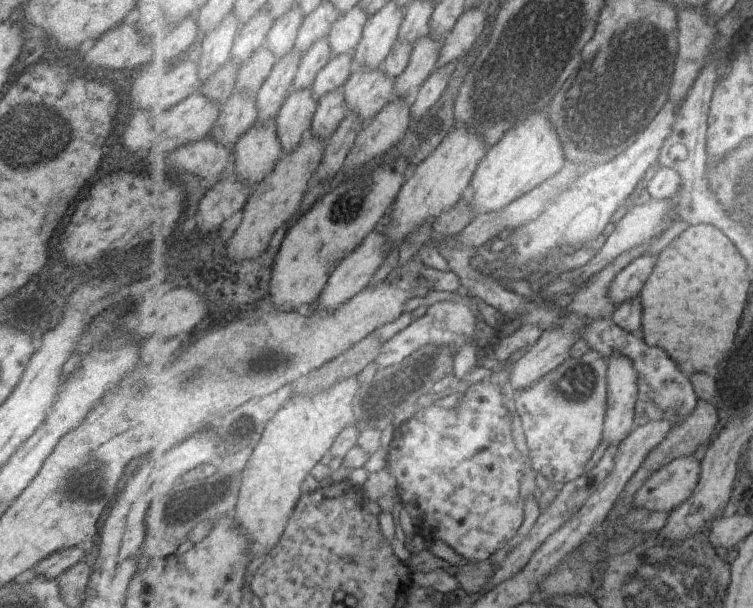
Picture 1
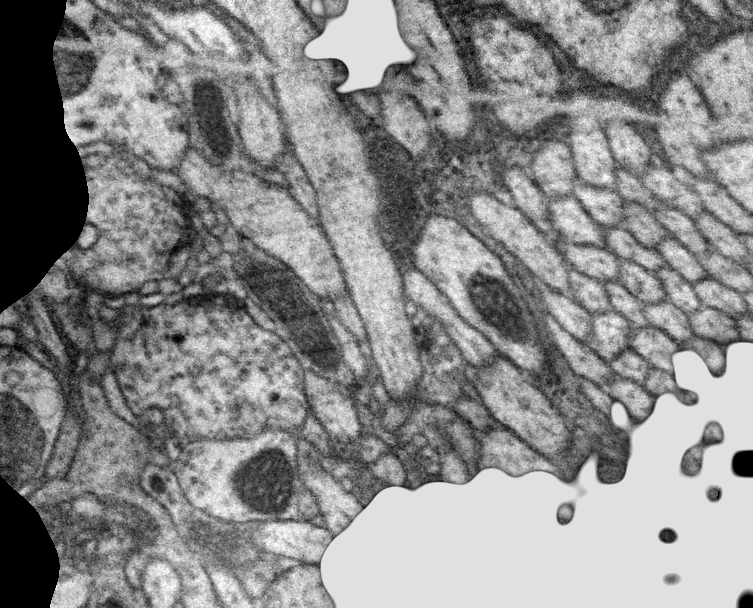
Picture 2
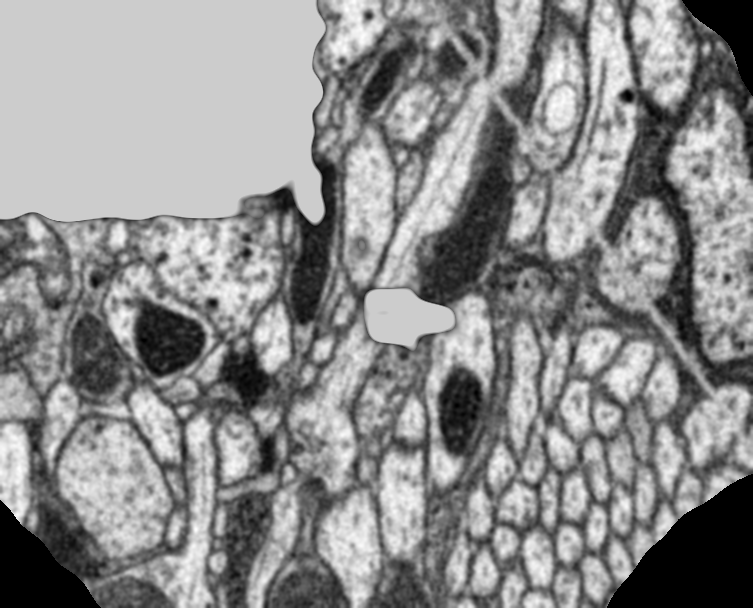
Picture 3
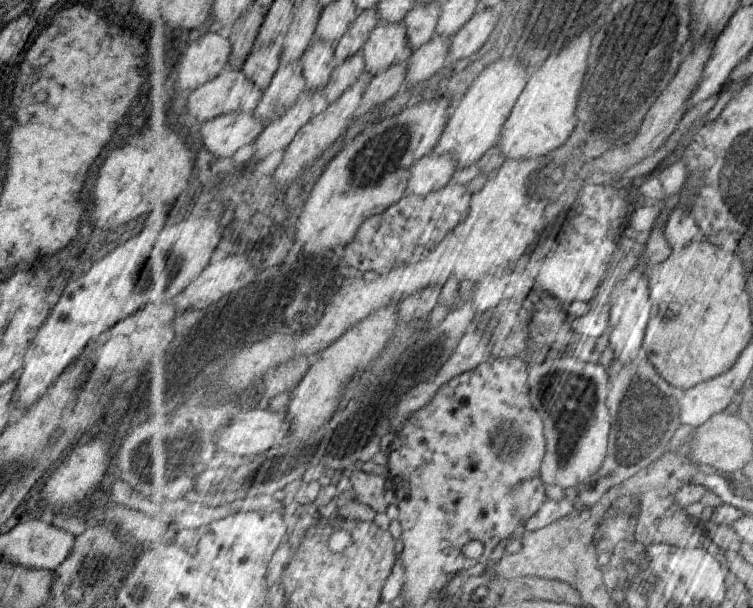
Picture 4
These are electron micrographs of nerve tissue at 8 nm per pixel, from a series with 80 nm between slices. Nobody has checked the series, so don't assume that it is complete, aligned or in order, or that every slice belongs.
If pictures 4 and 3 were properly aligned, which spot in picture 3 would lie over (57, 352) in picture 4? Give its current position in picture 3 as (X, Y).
(607, 78)

